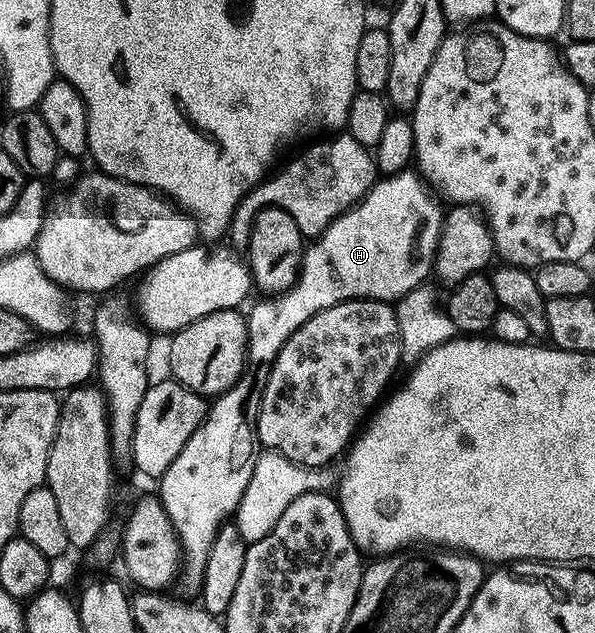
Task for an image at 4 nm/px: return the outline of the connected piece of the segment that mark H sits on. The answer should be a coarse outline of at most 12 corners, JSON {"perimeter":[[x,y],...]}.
{"perimeter":[[407,168],[305,247],[294,286],[248,311],[245,369],[161,474],[201,591],[260,453],[288,336],[434,268],[443,203]]}

